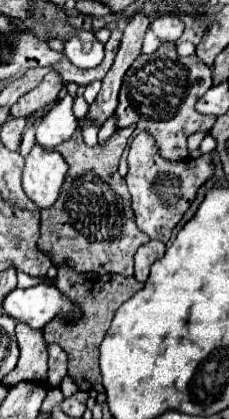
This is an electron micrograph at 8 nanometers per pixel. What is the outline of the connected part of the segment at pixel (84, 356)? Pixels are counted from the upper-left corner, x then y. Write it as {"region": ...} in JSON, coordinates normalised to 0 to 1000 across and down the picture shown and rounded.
{"region":[[[258,637],[240,647],[240,666],[249,666],[249,685],[293,699],[293,709],[310,709],[310,718],[362,728],[362,766],[345,766],[345,776],[275,776],[266,766],[240,766],[223,776],[205,776],[188,785],[188,804],[205,819],[249,819],[301,852],[293,862],[293,895],[345,919],[345,928],[380,933],[380,928],[415,928],[424,938],[450,938],[450,919],[441,919],[441,895],[432,895],[432,823],[485,776],[485,761],[511,742],[511,733],[528,733],[528,723],[546,723],[607,680],[572,685],[572,680],[511,680],[502,656],[476,656],[476,671],[432,685],[424,695],[424,652],[328,652],[319,642],[293,637]]]}

